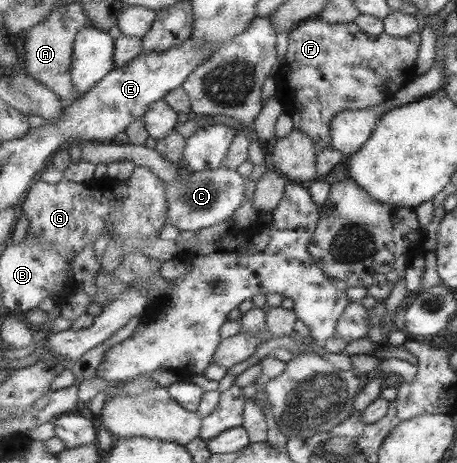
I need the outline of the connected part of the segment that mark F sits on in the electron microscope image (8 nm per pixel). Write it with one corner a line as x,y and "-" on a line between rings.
321,18
308,19
290,32
287,56
285,57
280,69
274,75
275,84
277,86
275,96
281,102
282,107
284,108
283,112
287,113
293,118
295,129
310,135
319,148
332,146
333,136
331,136
331,121
333,121
333,118
335,118
339,112
342,112
343,110
368,110
373,106
380,106
381,104
387,102
387,100
395,98
395,94
397,94
397,92
403,88
403,86
407,86
409,82
413,82
413,78
415,78
415,76
418,74
417,66
420,49
422,46
422,34
423,33
420,30
419,32
415,32
414,34
405,37
393,37
387,33
384,33
377,38
372,38
369,34
366,34
366,32
363,31
362,28
356,24
356,22
329,23

